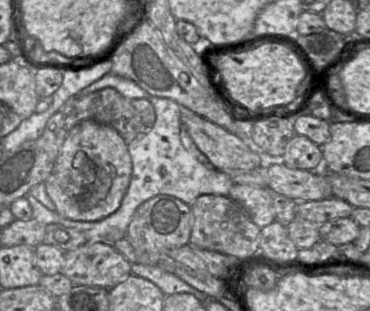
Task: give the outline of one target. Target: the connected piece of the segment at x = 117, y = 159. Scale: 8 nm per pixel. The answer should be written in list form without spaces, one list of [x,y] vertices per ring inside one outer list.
[[[84,120],[67,135],[45,186],[61,216],[75,221],[98,221],[120,207],[131,176],[128,146],[118,131],[95,120]]]

